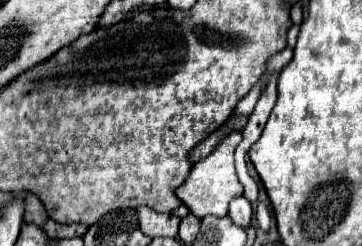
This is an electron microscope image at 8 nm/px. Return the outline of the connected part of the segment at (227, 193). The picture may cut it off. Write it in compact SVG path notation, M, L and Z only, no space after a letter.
M240 131L228 133L206 159L192 165L186 181L176 189L178 199L190 209L192 215L198 215L198 219L202 219L206 215L218 215L218 217L228 215L228 203L234 197L244 193L242 185L236 177L236 169L234 169L234 149L238 147L240 141L242 141Z

